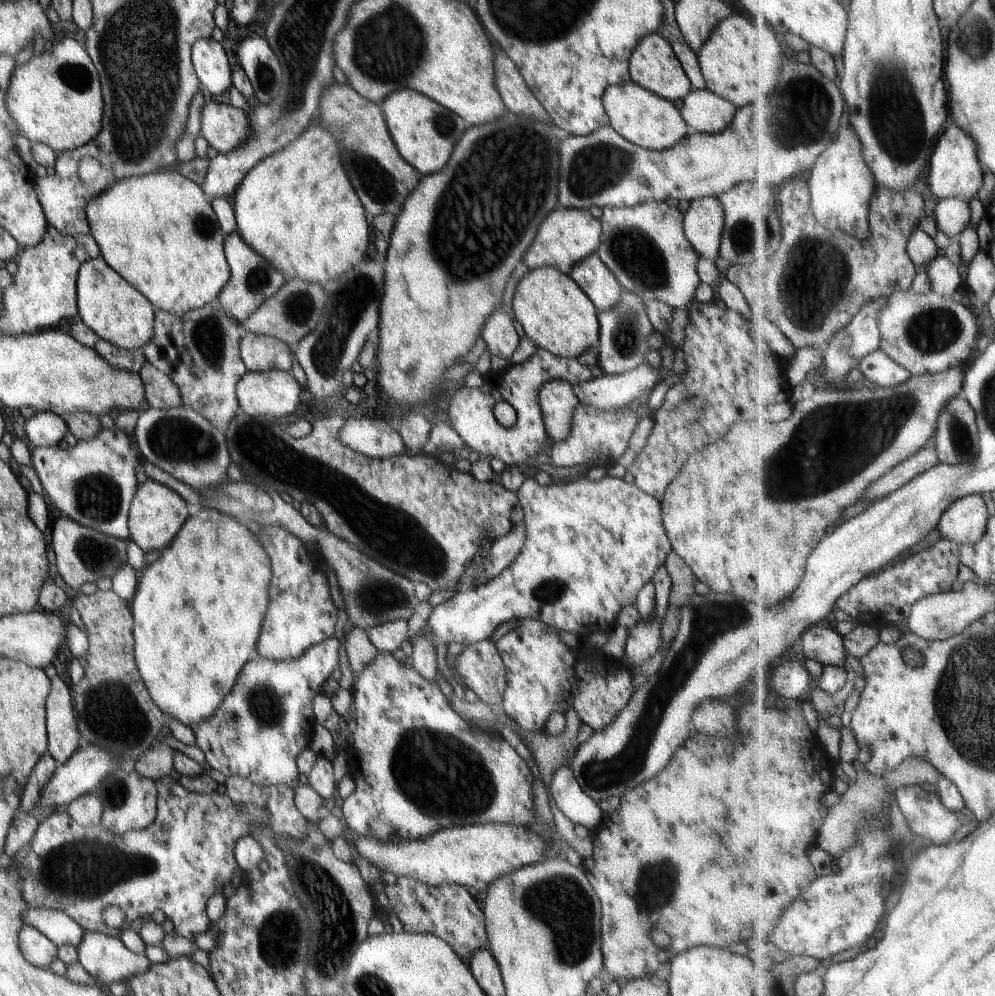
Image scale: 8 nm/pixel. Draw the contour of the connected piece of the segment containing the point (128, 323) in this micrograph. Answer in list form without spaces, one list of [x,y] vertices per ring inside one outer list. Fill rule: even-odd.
[[[101,256],[81,264],[76,279],[76,294],[77,309],[82,322],[99,339],[126,350],[142,350],[151,341],[156,308],[138,289],[112,270]]]

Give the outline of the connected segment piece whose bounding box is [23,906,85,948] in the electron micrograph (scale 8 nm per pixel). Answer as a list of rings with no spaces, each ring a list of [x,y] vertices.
[[[28,907],[23,914],[23,924],[32,925],[57,947],[77,946],[82,940],[84,929],[65,912],[54,909]]]

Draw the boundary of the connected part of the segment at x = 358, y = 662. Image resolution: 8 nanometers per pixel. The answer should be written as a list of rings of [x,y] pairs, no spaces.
[[[358,627],[348,629],[343,642],[355,681],[359,672],[363,671],[363,668],[367,667],[367,664],[380,652],[369,641],[366,631]]]

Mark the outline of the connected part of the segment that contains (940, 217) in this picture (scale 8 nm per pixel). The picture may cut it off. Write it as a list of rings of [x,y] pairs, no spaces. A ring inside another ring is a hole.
[[[944,199],[939,201],[939,204],[935,208],[934,216],[939,231],[951,239],[959,237],[962,232],[977,221],[972,216],[972,207],[970,207],[970,201],[967,199]]]

